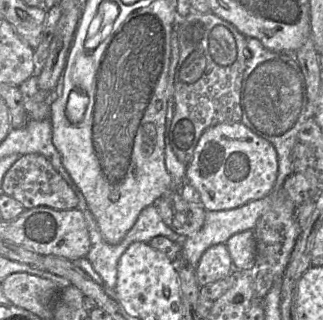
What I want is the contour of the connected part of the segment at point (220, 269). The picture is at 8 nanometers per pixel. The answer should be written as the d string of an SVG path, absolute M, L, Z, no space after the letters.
M225 244L209 247L196 266L196 276L200 287L227 277L235 271Z

